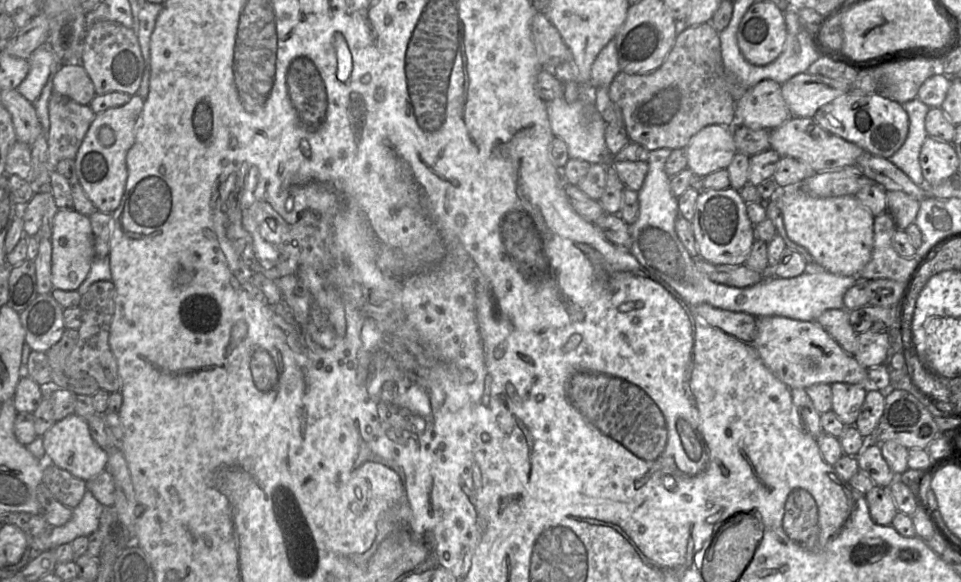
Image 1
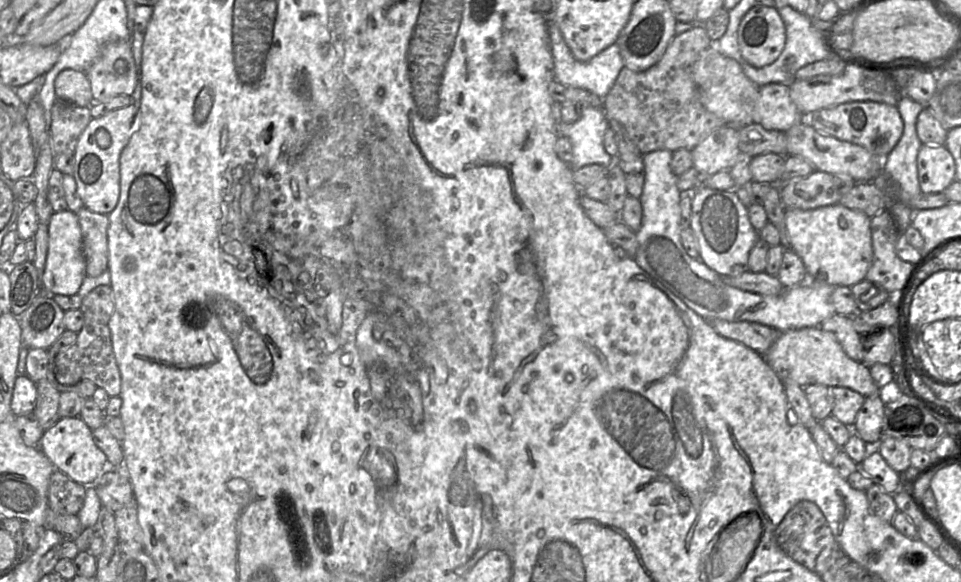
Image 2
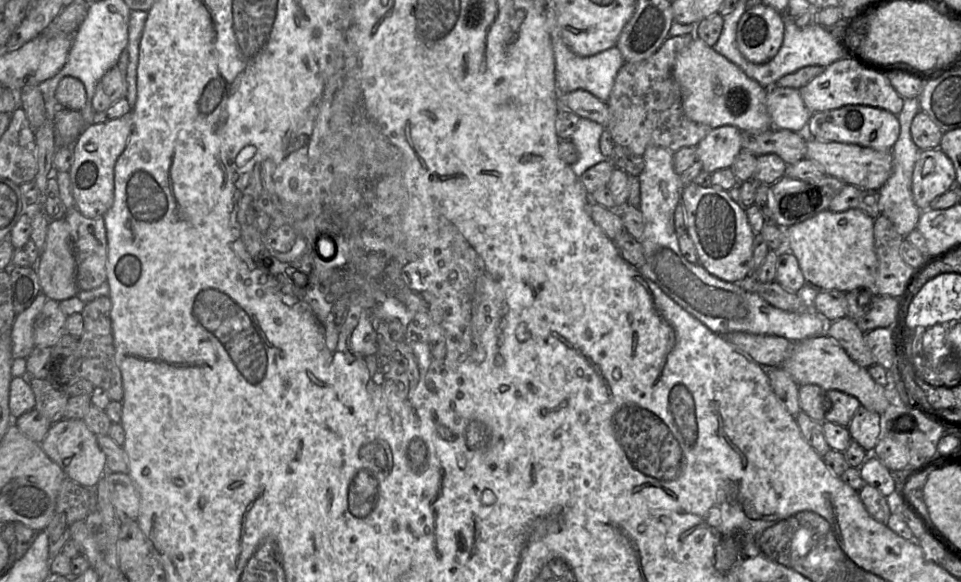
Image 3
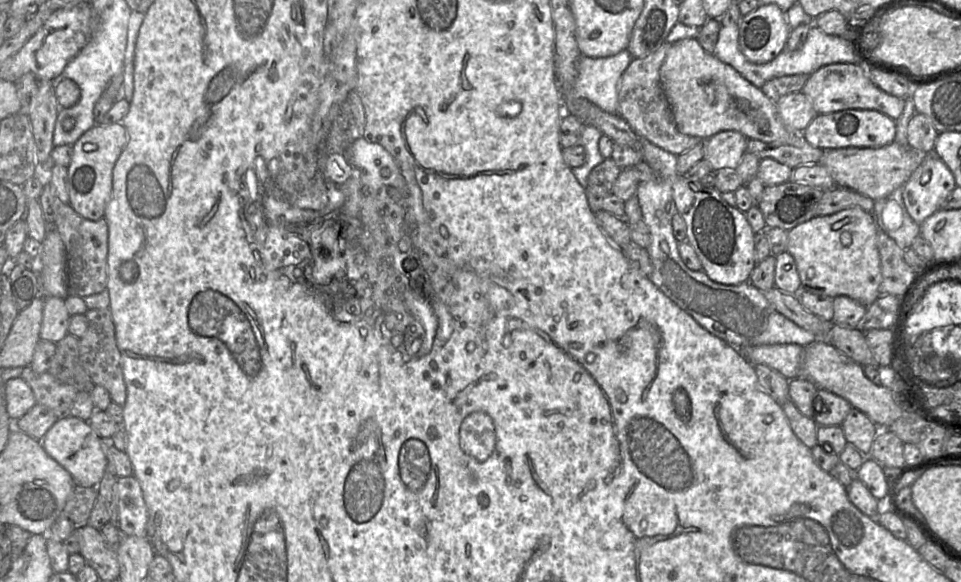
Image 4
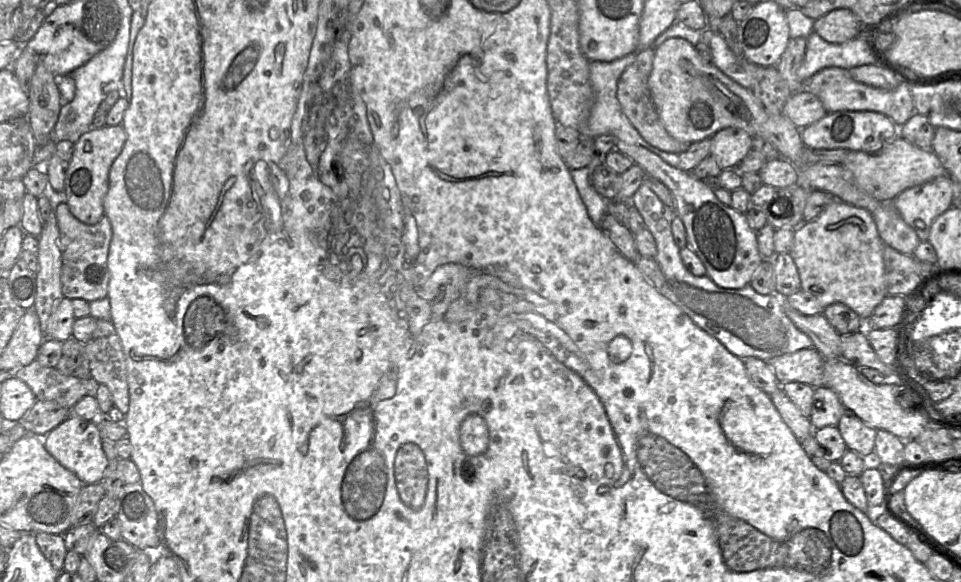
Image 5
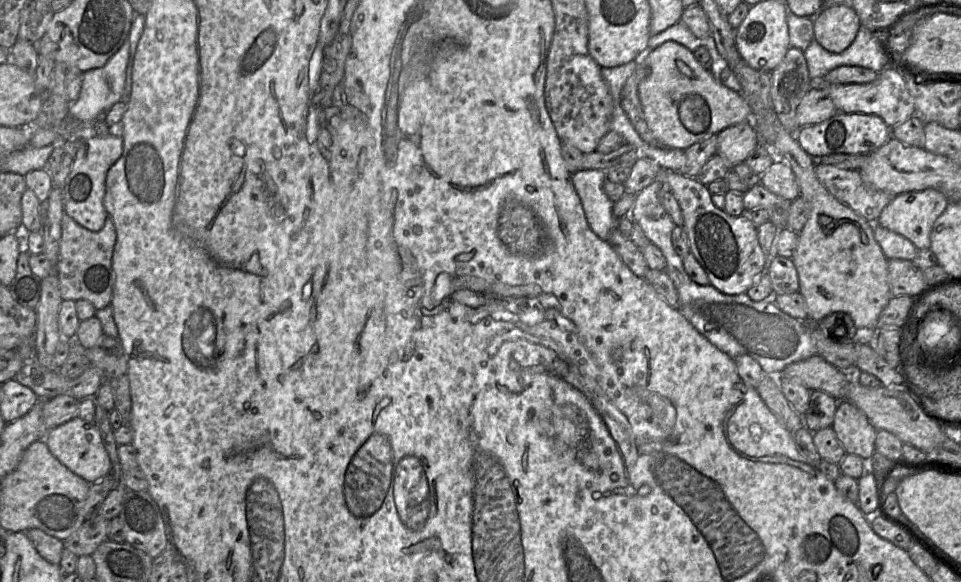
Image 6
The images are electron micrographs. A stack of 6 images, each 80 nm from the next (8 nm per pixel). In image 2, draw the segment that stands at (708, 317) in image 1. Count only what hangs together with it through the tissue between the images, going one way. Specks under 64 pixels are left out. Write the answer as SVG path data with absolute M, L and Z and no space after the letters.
M721 319L708 321L716 333L742 343L760 355L764 355L781 331L756 322L728 322Z

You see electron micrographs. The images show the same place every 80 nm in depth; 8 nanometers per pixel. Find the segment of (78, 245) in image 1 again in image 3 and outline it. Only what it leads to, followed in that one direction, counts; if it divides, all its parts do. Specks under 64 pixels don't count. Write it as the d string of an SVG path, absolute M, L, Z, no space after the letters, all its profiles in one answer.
M65 218L50 221L45 245L37 266L40 289L48 299L58 302L76 296L76 261L72 249L70 227Z

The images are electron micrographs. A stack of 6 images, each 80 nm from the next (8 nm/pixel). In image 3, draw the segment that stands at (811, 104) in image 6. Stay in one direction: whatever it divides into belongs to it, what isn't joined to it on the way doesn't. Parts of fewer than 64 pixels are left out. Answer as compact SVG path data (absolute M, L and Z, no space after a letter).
M776 85L768 88L766 106L774 128L805 132L812 113L799 89Z

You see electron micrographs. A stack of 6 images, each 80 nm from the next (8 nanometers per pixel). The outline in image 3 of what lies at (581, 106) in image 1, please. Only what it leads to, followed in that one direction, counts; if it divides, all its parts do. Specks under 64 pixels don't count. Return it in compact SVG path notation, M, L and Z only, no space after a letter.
M580 118L571 141L579 151L578 160L570 165L573 172L580 177L588 168L606 160L601 153L599 140L605 127L586 118Z

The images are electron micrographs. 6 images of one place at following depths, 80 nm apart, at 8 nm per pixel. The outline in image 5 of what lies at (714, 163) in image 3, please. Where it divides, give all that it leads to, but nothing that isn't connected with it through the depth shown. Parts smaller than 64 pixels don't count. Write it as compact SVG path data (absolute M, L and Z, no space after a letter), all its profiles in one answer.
M737 127L723 128L710 139L710 156L714 158L721 170L737 169L752 149L753 137Z

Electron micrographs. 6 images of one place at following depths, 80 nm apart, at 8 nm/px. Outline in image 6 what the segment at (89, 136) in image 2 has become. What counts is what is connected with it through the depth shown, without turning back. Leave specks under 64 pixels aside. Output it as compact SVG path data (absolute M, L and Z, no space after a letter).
M93 136L82 139L81 146L73 161L72 169L62 190L63 209L82 227L99 231L103 228L108 213L104 207L106 175L110 167L120 158L123 152L122 136Z

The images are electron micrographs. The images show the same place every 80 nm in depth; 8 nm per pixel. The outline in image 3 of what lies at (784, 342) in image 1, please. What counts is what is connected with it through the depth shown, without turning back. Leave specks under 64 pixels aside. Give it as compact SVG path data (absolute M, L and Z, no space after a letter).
M826 334L795 342L790 356L780 366L801 385L818 385L824 391L838 390L857 398L866 409L883 414L891 403L889 392L876 383L867 368L852 360L838 342Z

